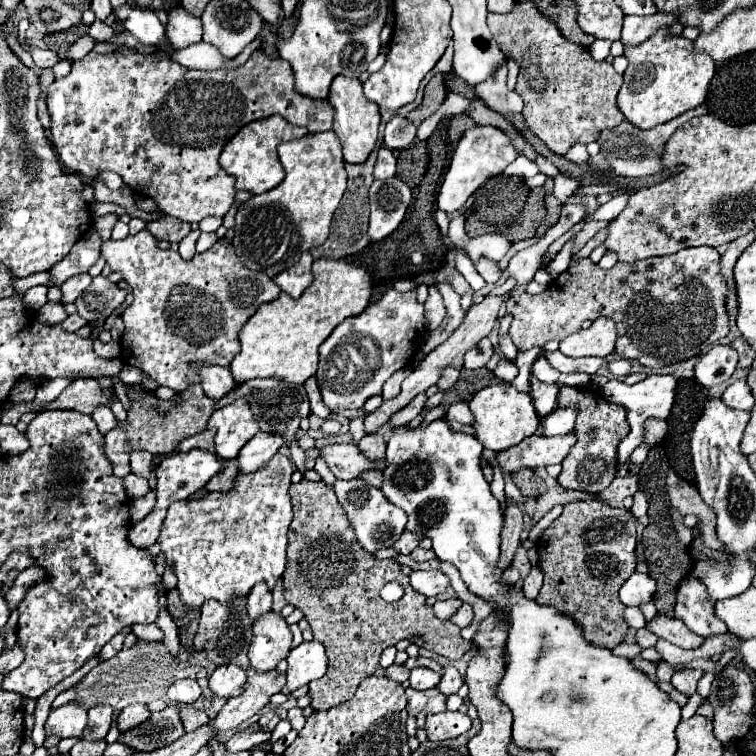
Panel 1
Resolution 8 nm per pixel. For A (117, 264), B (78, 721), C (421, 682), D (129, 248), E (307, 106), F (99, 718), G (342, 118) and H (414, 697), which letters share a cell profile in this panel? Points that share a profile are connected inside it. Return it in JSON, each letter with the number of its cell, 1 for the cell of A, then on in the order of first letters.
{"A":1,"B":2,"C":3,"D":1,"E":4,"F":5,"G":6,"H":7}

